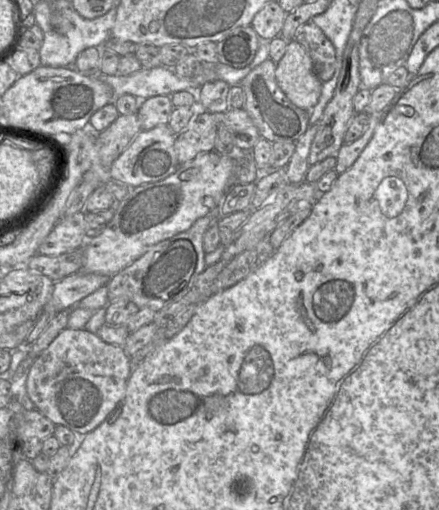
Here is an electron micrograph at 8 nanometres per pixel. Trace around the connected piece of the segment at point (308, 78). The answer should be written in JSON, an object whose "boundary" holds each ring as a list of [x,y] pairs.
{"boundary":[[[297,41],[288,42],[285,54],[277,63],[276,79],[287,98],[297,107],[311,111],[317,104],[322,82],[314,72],[311,57]]]}

